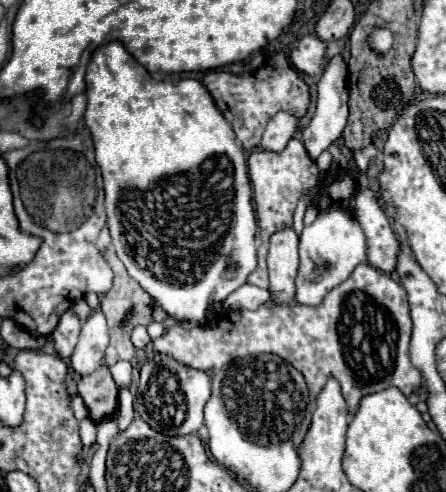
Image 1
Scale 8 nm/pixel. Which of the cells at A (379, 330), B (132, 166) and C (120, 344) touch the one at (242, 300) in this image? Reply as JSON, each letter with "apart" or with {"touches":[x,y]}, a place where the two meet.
{"A":{"touches":[253,309]},"B":{"touches":[233,291]},"C":"apart"}

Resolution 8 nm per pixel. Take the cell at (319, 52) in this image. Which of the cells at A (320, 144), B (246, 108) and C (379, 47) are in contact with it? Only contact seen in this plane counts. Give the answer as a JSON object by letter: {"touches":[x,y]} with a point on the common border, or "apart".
{"A":{"touches":[324,66]},"B":{"touches":[291,64]},"C":"apart"}

